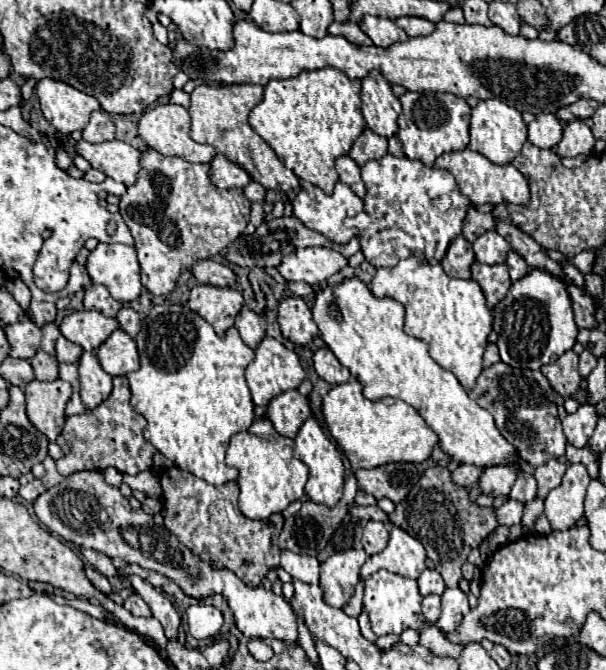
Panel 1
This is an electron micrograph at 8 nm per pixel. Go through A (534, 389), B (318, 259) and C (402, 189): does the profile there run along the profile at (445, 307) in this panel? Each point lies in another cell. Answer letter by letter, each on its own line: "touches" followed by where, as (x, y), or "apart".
A: touches (476, 379)
B: apart
C: touches (397, 264)

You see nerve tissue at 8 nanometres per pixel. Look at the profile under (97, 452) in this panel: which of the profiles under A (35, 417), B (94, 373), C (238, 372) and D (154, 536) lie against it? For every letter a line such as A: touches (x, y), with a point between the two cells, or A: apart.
A: touches (63, 424)
B: touches (105, 398)
C: touches (140, 414)
D: touches (83, 470)

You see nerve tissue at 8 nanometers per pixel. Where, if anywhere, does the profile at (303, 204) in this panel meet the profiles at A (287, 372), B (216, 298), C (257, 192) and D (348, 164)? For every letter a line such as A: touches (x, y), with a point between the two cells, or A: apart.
A: apart
B: apart
C: apart
D: touches (351, 190)

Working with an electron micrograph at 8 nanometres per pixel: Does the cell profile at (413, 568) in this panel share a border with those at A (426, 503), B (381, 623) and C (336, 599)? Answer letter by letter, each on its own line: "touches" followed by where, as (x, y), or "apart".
A: touches (414, 538)
B: touches (392, 572)
C: touches (362, 565)

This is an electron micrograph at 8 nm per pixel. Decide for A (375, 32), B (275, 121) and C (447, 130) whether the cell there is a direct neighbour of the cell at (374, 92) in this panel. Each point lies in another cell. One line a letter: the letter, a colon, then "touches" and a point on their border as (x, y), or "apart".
A: apart
B: touches (360, 104)
C: touches (398, 116)

